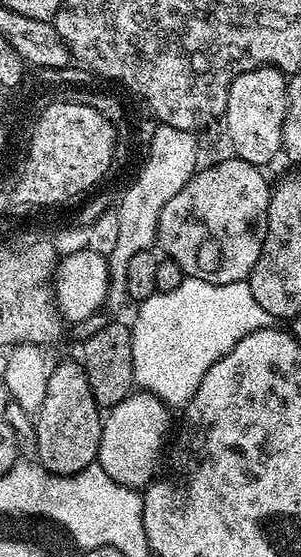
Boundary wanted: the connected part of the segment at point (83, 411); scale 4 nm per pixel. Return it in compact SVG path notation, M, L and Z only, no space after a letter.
M79 360L64 361L56 365L46 384L46 395L36 421L35 460L50 473L69 477L93 464L100 455L102 409L96 405L94 395Z

